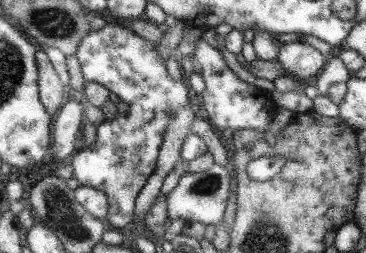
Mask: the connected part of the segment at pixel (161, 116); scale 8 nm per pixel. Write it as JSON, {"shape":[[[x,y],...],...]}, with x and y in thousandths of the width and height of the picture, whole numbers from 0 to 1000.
{"shape":[[[292,91],[273,119],[246,123],[219,170],[205,217],[219,249],[232,328],[262,324],[284,340],[355,419],[350,447],[325,447],[306,474],[287,470],[265,498],[262,557],[235,589],[210,589],[189,628],[199,664],[199,700],[219,715],[224,735],[273,751],[295,775],[301,818],[287,866],[311,897],[344,897],[366,862],[372,787],[380,783],[383,755],[402,735],[402,711],[423,688],[434,593],[448,561],[448,522],[456,518],[459,482],[467,474],[464,451],[475,427],[508,419],[519,403],[514,387],[519,364],[497,324],[486,324],[459,285],[456,249],[448,249],[445,225],[426,206],[421,170],[333,99]]]}

